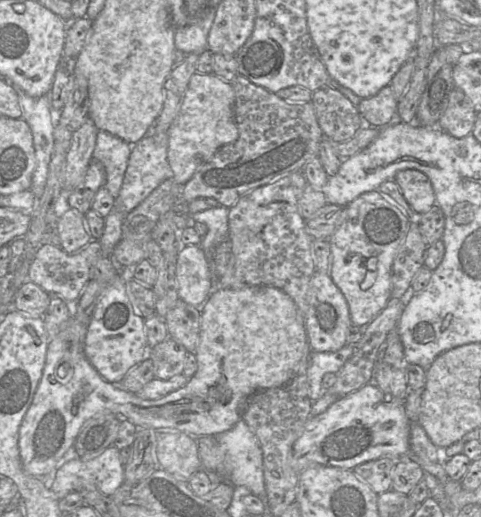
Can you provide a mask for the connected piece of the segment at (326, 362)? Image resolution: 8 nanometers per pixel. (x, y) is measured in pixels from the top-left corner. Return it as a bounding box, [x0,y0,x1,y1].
[307,345,353,402]

